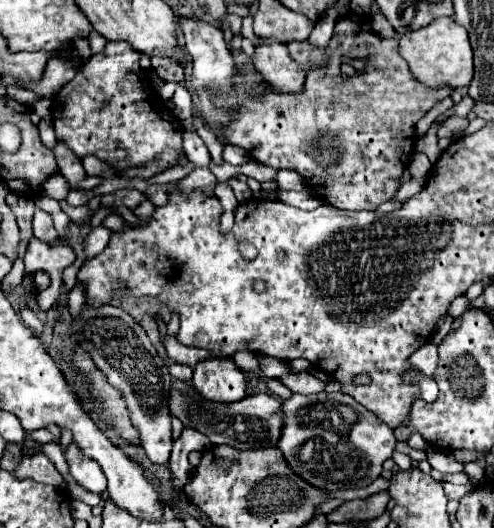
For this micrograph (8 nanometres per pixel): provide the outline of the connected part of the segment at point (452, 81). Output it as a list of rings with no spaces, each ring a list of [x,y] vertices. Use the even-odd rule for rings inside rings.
[[[438,17],[430,25],[404,33],[400,37],[400,55],[408,61],[414,77],[430,87],[448,83],[452,87],[468,87],[472,81],[472,47],[468,33],[452,17]]]

